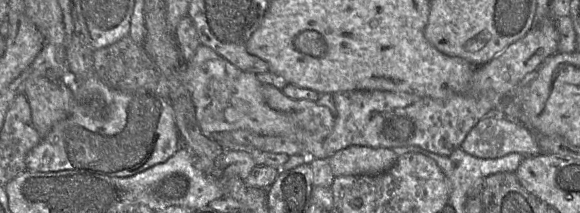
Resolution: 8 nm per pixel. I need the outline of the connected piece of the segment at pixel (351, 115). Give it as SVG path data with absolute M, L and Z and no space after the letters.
M541 20L521 39L509 45L488 63L475 67L469 92L455 94L447 99L432 99L416 95L405 95L389 91L352 90L333 94L337 116L332 132L323 141L323 147L329 156L349 146L372 148L398 148L418 146L432 153L449 156L458 148L470 130L487 114L493 114L494 106L505 94L515 89L524 80L532 76L541 64L558 51L560 34L556 20Z

